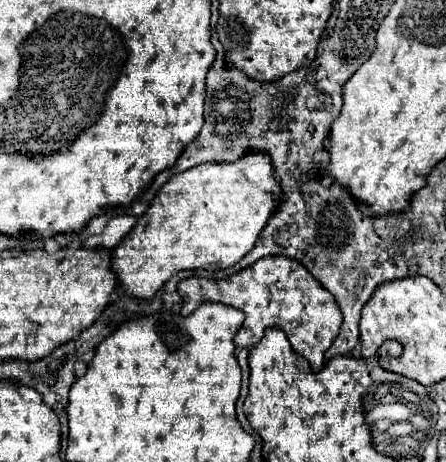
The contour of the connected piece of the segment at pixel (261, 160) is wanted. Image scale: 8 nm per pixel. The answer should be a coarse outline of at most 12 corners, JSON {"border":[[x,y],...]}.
{"border":[[267,154],[175,174],[113,250],[125,296],[225,270],[281,200]]}

